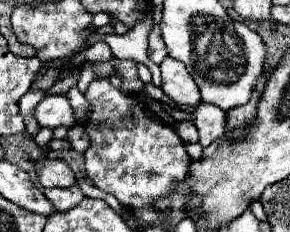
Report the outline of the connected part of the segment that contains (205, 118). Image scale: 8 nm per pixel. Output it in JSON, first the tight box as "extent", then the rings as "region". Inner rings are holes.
{"extent":[191,102,227,148],"region":[[[201,102],[199,106],[203,106],[203,108],[199,108],[199,110],[191,110],[191,122],[195,124],[195,128],[197,126],[207,126],[207,130],[197,130],[199,132],[199,144],[203,146],[203,148],[207,148],[213,140],[217,140],[219,136],[223,136],[225,132],[227,132],[227,128],[225,128],[225,112],[221,110],[221,108],[215,108],[215,106],[211,106],[211,104],[205,104],[205,102]]]}

